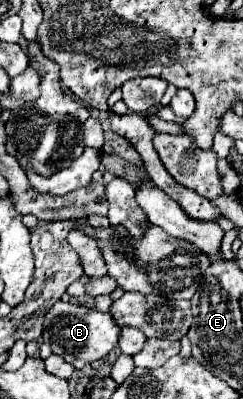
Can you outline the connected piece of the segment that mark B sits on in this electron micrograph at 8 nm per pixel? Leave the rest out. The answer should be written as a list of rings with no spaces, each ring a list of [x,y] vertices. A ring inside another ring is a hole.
[[[58,301],[44,315],[42,339],[52,347],[52,353],[60,355],[66,363],[74,365],[76,369],[82,369],[84,365],[106,357],[118,343],[118,337],[120,331],[118,325],[114,325],[110,313],[100,313],[82,305],[74,307],[66,301]]]

